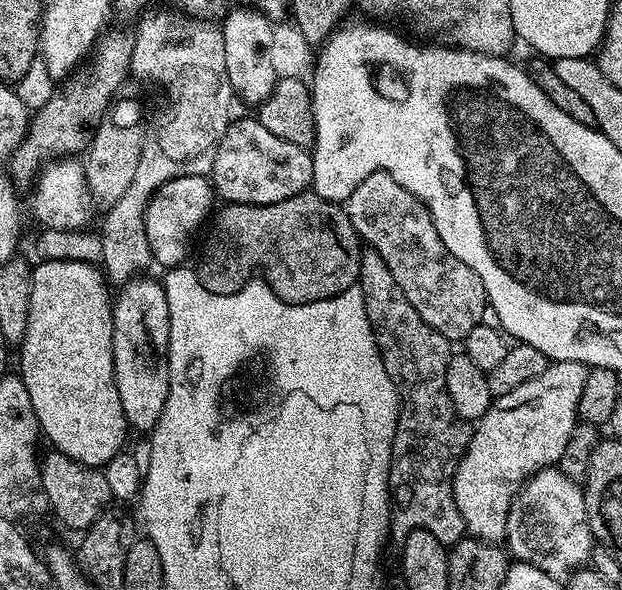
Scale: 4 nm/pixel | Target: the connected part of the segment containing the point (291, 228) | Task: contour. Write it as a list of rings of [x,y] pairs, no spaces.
[[[304,192],[293,196],[289,200],[281,200],[277,204],[269,204],[268,206],[246,206],[240,202],[233,202],[222,207],[224,210],[219,215],[214,215],[213,221],[210,223],[211,231],[207,234],[207,239],[203,242],[203,247],[199,250],[199,263],[196,264],[193,270],[194,277],[199,279],[200,284],[209,292],[214,294],[232,294],[237,292],[244,283],[246,283],[254,274],[254,270],[263,270],[261,274],[262,281],[266,282],[272,292],[282,302],[292,302],[293,304],[301,304],[302,302],[316,302],[325,298],[332,298],[341,292],[345,292],[350,286],[356,285],[359,281],[359,269],[361,268],[361,239],[359,234],[353,228],[353,224],[349,220],[346,209],[338,202],[330,202],[321,196],[317,196],[314,192]]]

